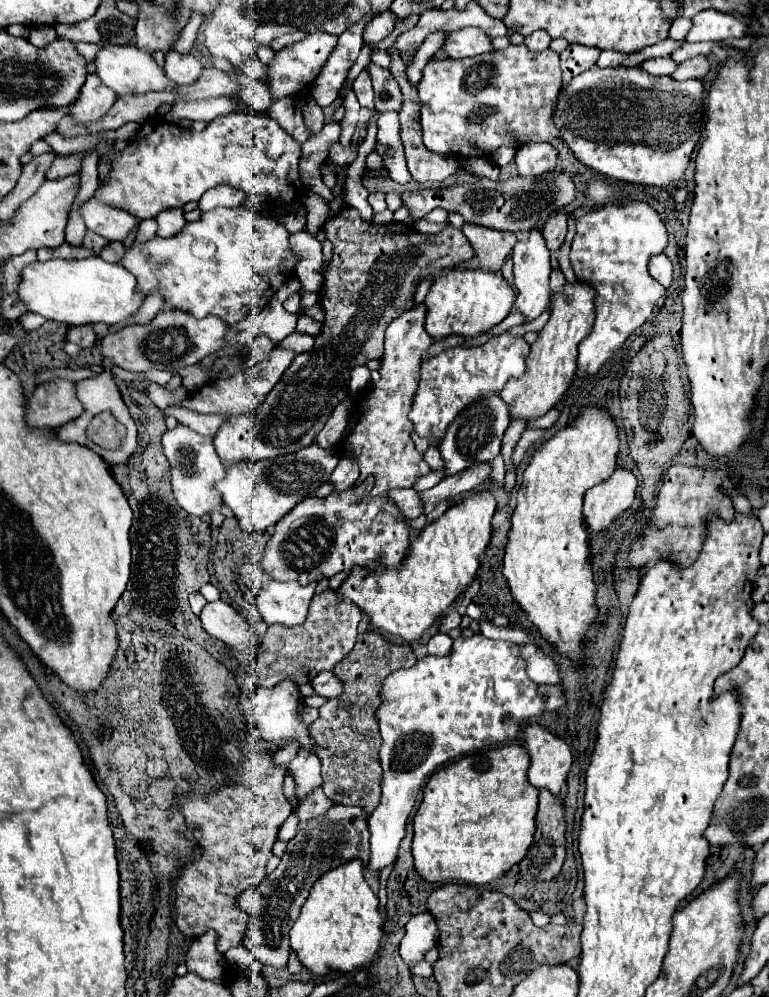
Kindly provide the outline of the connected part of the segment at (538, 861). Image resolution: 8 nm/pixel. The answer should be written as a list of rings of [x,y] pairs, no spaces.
[[[539,792],[539,812],[537,812],[537,832],[527,856],[519,862],[519,874],[525,880],[551,880],[559,874],[565,860],[565,818],[561,798],[549,796],[549,792]]]

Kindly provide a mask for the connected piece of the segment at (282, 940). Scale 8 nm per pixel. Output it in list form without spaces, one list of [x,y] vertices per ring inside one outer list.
[[[333,804],[325,814],[299,822],[297,834],[287,842],[285,854],[279,866],[263,878],[257,888],[245,890],[237,896],[235,906],[249,914],[247,932],[243,946],[261,962],[273,968],[285,968],[289,958],[289,930],[299,916],[303,902],[309,896],[313,884],[329,870],[347,864],[351,860],[361,860],[363,866],[369,862],[369,828],[367,818],[361,808]]]

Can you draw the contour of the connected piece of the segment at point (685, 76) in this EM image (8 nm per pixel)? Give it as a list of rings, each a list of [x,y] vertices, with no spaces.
[[[693,56],[685,62],[679,62],[675,72],[671,74],[673,80],[689,80],[689,78],[705,78],[711,70],[711,64],[705,56]]]

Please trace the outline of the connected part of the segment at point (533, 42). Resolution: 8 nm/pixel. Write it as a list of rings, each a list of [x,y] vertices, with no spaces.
[[[537,30],[537,32],[533,32],[531,36],[525,38],[525,46],[527,46],[529,50],[535,50],[535,52],[549,48],[549,42],[551,42],[551,38],[547,36],[545,30]]]

